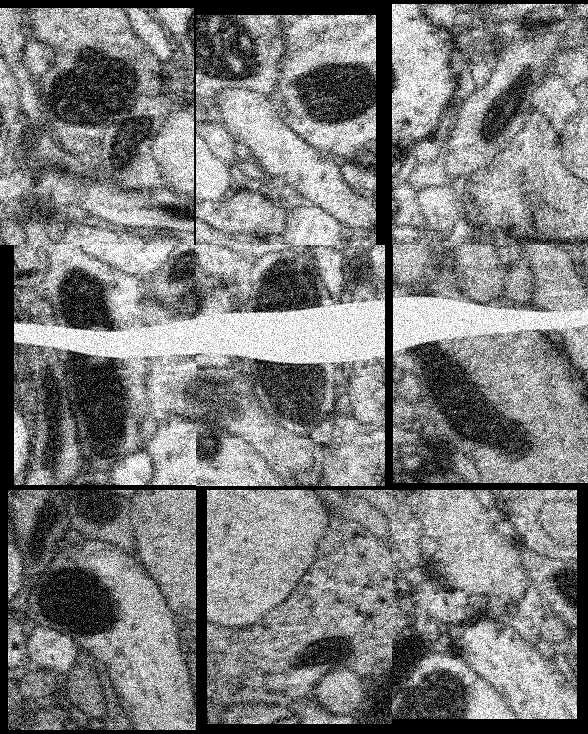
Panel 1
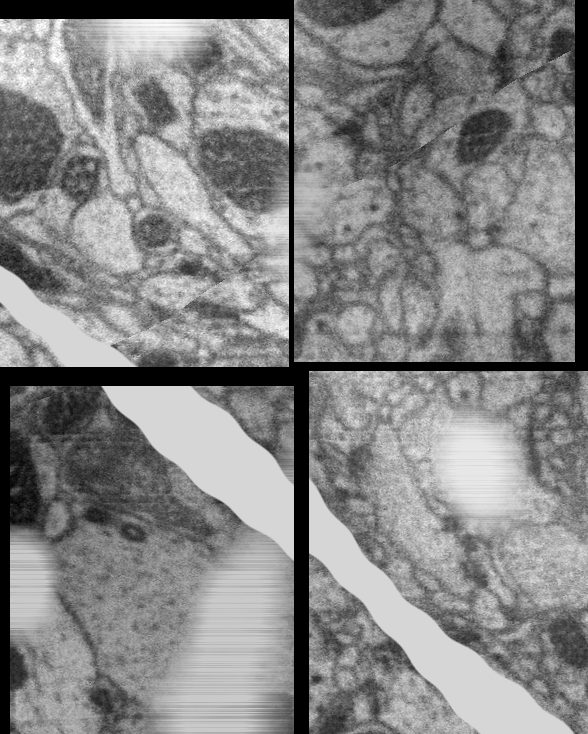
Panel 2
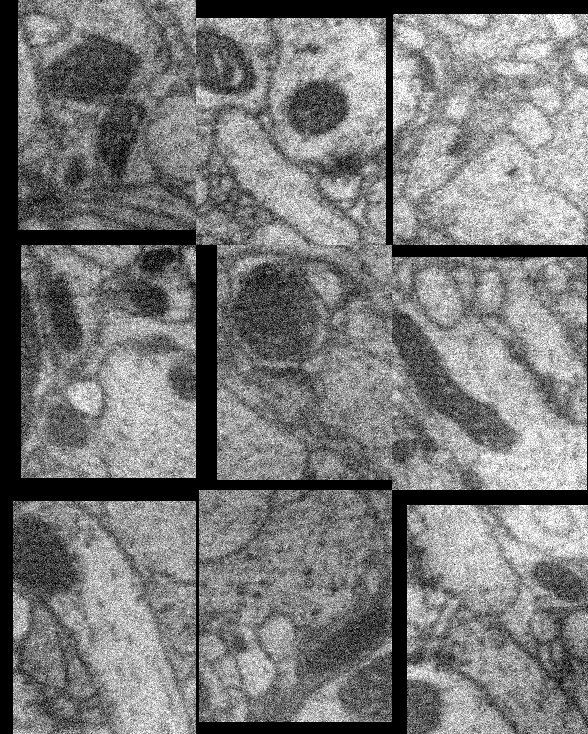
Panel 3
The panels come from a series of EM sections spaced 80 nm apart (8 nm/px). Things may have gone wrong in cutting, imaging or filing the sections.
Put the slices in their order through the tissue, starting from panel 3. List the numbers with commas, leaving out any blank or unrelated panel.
3, 1, 2

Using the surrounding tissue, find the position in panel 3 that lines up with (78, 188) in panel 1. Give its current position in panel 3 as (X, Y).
(73, 167)

